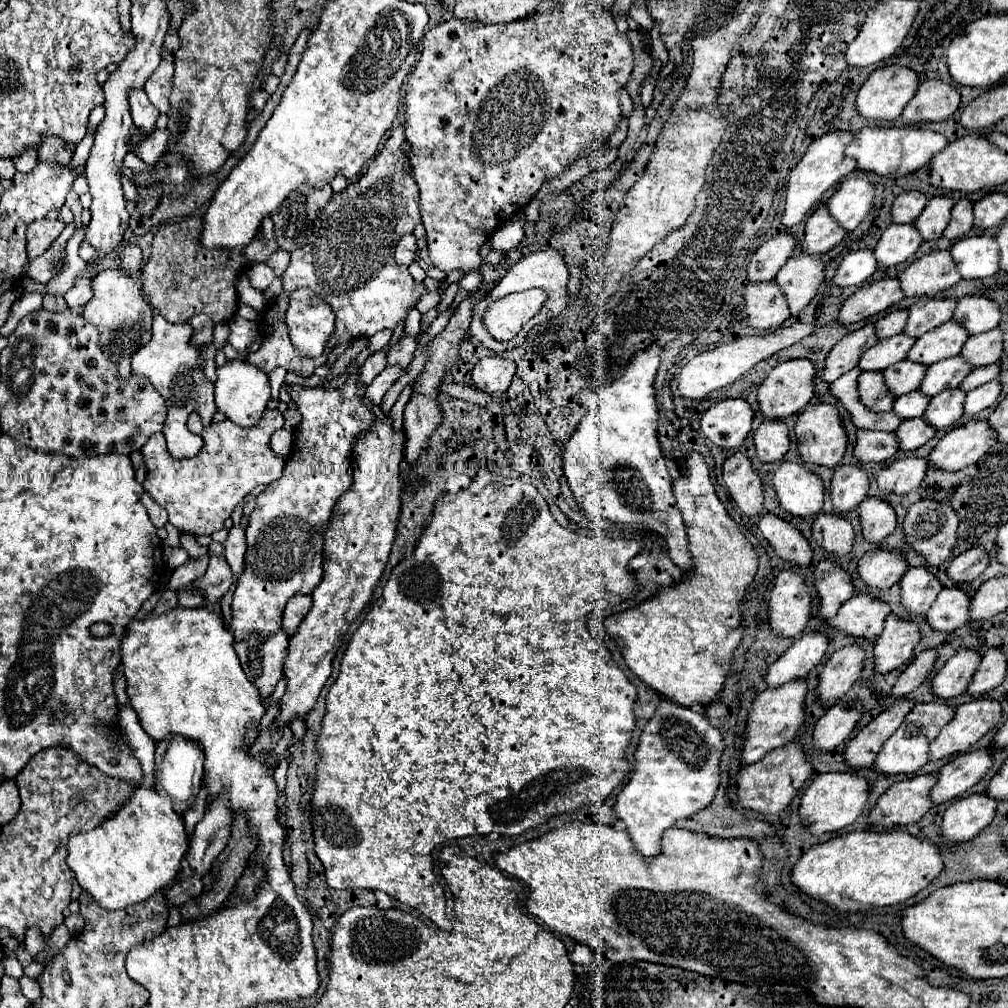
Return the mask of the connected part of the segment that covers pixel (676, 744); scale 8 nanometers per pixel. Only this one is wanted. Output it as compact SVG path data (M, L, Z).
M663 700L663 704L657 706L655 716L647 722L641 734L641 740L635 752L635 768L631 772L631 778L615 802L615 812L619 820L627 824L627 832L643 856L661 854L661 834L667 828L673 828L677 820L691 818L693 814L697 814L699 810L707 808L713 802L715 792L721 782L719 762L723 756L723 750L725 750L725 744L723 744L721 732L713 728L701 714L689 708L671 704L669 700Z

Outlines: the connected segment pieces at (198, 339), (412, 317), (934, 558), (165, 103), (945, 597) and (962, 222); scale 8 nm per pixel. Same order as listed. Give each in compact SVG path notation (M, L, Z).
M197 314L195 318L189 320L189 324L193 326L193 344L203 346L205 342L213 340L213 320L207 314Z
M413 306L413 308L409 308L409 312L407 312L407 318L405 318L405 336L409 336L409 334L419 334L421 332L421 312Z
M929 498L915 502L909 508L903 522L907 544L927 558L927 566L937 566L951 556L957 542L957 528L959 528L959 516L953 510L953 506L949 502L937 502Z
M161 60L157 70L151 74L151 78L145 82L145 92L153 106L161 112L169 112L169 94L173 86L173 62L171 60Z
M957 586L943 588L937 600L933 602L931 610L927 612L931 628L939 632L953 632L961 628L963 624L967 624L969 606L971 606L971 598L961 588Z
M959 200L953 206L951 212L951 222L945 228L943 236L945 238L965 238L969 234L969 230L973 228L973 204L969 200Z

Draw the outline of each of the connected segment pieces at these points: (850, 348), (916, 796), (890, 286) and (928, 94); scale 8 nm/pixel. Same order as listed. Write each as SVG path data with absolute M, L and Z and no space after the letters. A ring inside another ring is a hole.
M869 322L869 324L861 326L859 330L847 334L829 352L829 356L825 360L825 368L823 368L823 380L835 382L839 376L853 370L857 366L859 358L863 356L863 352L867 348L871 348L875 342L877 342L877 332L875 332L873 322Z
M929 772L893 784L871 810L871 828L881 830L893 826L907 826L923 818L933 808L931 790L937 782L937 776L939 772Z
M881 278L877 282L869 282L861 286L853 296L849 296L839 312L841 324L861 322L869 316L885 312L893 304L903 300L903 290L899 278Z
M925 80L919 86L915 98L905 106L901 120L911 126L917 122L941 122L947 120L961 104L959 90L953 84L941 80Z

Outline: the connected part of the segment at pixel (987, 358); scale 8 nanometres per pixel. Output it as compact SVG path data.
M999 326L989 332L969 336L961 350L961 356L975 368L997 362L1001 354L1003 354L1003 332Z

